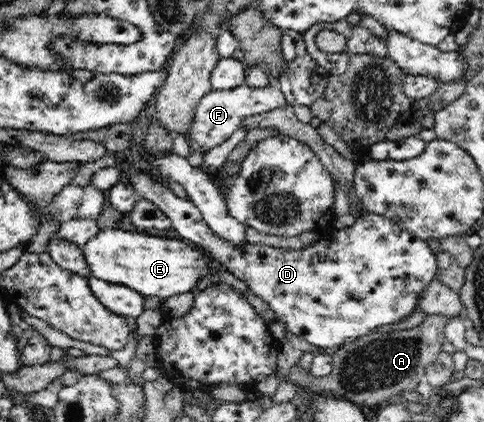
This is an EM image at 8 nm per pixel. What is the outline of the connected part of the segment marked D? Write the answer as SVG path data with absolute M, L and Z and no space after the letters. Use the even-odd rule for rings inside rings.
M133 172L129 181L137 195L155 203L171 220L171 231L176 237L189 239L197 247L203 247L210 252L219 263L225 264L231 275L245 281L248 291L265 301L265 304L269 304L269 308L275 311L291 334L317 348L336 350L349 340L364 337L378 327L409 317L418 308L421 293L436 277L437 256L433 254L427 242L385 216L360 216L353 225L324 234L301 250L261 244L245 244L244 248L233 248L225 239L215 236L199 208L190 199L175 196L168 185L154 178L151 173Z

